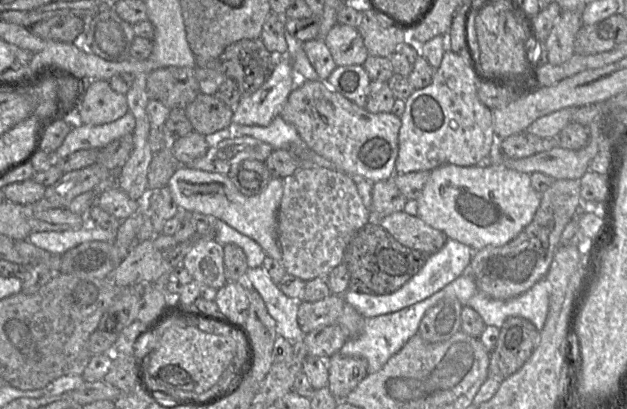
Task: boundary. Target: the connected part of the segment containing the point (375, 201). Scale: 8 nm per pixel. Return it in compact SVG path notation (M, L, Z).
M392 178L372 184L370 212L373 219L380 219L403 210L406 202L406 197L400 192Z

